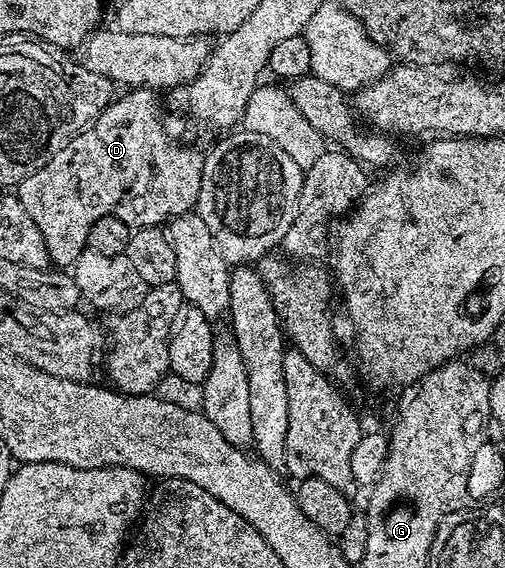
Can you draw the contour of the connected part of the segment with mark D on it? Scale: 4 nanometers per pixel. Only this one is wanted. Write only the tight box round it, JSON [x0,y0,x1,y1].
[17,87,204,269]

